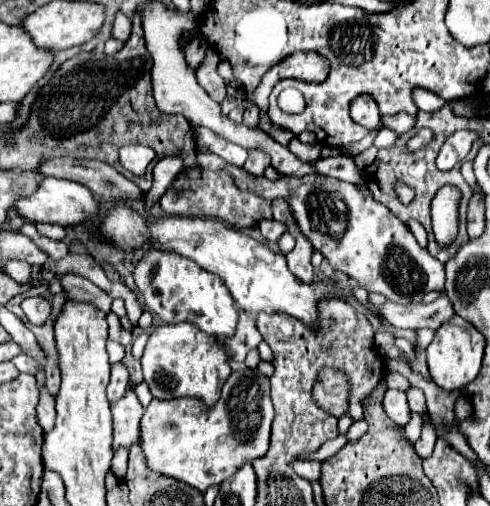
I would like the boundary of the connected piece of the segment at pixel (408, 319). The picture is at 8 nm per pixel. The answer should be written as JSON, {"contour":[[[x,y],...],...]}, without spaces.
{"contour":[[[444,291],[432,303],[410,303],[410,305],[386,303],[384,307],[376,307],[376,311],[384,319],[388,319],[394,327],[410,327],[410,329],[430,327],[434,331],[454,315],[450,299],[444,295]]]}

